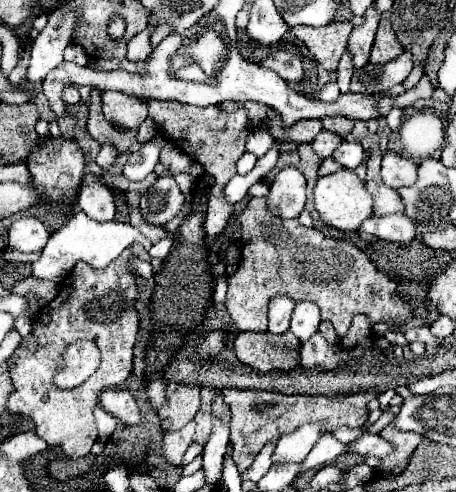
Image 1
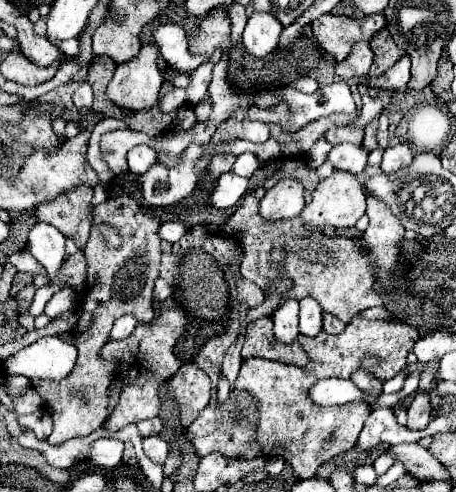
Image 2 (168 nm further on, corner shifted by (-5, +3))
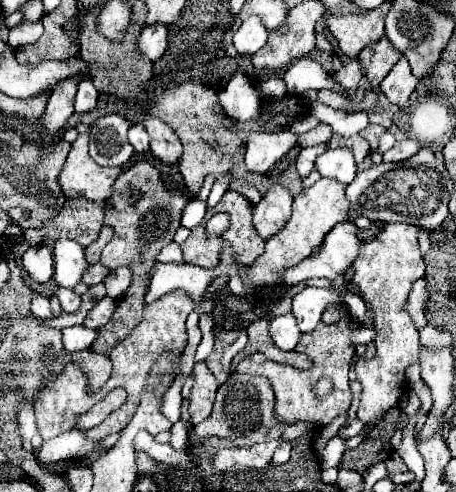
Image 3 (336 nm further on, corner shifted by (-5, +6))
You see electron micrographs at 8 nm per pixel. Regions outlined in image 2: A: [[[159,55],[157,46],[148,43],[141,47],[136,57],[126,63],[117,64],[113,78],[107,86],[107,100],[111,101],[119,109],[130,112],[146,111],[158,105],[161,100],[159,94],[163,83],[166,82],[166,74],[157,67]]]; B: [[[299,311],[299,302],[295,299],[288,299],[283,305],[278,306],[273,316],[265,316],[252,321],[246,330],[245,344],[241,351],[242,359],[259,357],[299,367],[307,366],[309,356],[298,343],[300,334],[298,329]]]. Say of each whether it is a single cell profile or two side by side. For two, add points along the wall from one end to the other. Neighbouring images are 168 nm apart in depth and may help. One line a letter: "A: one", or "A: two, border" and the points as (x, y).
A: one
B: two, border (273, 316), (273, 334), (283, 342), (297, 340)

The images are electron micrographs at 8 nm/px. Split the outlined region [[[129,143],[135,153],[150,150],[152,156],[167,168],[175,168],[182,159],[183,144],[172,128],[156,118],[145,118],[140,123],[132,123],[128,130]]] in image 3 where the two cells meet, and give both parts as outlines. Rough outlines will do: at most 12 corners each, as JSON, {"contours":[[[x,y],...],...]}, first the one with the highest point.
{"contours":[[[156,118],[141,121],[150,152],[167,168],[182,159],[183,144],[172,128]],[[132,123],[129,143],[135,153],[150,149],[150,137],[145,125]]]}

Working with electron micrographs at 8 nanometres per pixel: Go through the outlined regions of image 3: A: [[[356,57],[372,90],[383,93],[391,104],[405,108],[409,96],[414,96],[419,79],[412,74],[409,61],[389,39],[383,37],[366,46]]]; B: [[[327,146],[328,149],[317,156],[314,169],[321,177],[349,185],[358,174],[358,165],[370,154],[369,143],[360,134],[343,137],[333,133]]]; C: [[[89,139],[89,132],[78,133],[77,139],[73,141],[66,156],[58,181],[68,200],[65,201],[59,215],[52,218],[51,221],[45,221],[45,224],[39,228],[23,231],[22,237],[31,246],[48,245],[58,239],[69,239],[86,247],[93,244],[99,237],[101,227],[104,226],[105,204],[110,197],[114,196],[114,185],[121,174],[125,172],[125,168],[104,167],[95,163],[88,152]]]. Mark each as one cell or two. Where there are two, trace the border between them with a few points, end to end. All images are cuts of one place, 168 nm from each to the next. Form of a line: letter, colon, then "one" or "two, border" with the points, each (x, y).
A: two, border (402, 55), (378, 84), (377, 90)
B: two, border (328, 149), (347, 147), (352, 152), (357, 165)
C: two, border (68, 199), (83, 196), (104, 204)

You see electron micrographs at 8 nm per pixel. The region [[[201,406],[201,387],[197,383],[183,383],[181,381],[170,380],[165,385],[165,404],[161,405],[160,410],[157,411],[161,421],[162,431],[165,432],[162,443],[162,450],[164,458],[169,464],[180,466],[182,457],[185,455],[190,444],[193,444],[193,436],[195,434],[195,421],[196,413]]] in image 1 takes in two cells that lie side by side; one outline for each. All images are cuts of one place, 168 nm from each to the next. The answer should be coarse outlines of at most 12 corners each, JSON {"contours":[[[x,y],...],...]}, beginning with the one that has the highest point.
{"contours":[[[170,380],[157,411],[162,431],[180,430],[201,406],[197,383]],[[195,421],[165,432],[162,450],[169,464],[180,466],[193,444]]]}

